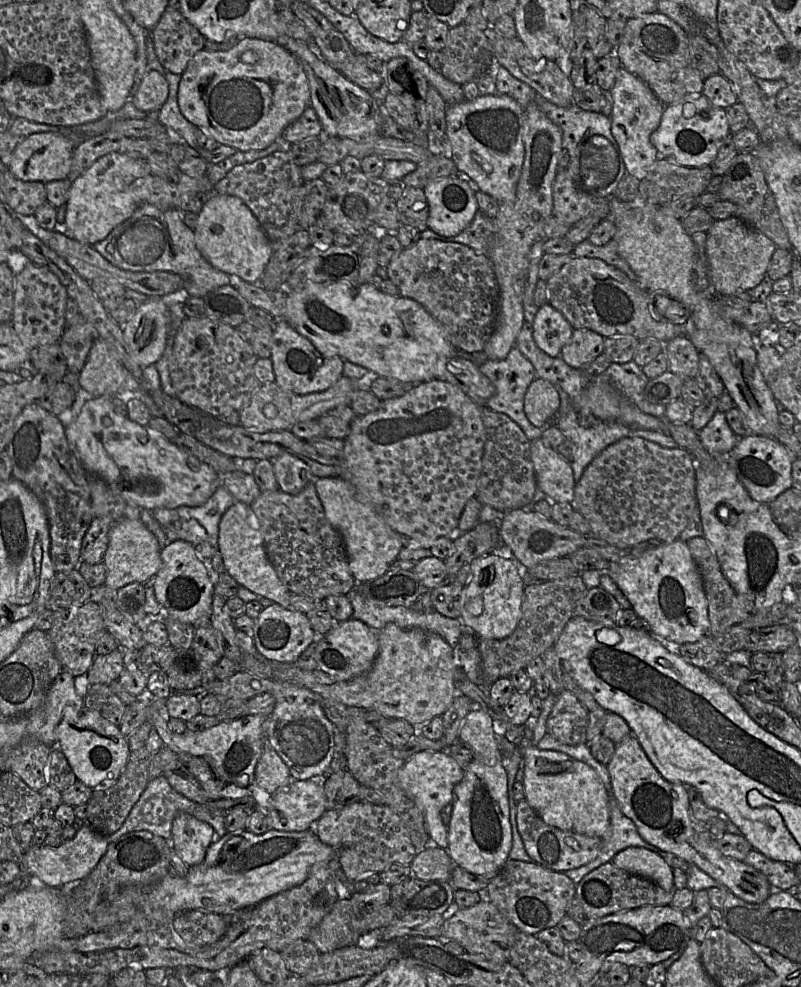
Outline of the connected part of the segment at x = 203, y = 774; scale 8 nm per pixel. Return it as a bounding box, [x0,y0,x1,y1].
[149,698,267,800]

